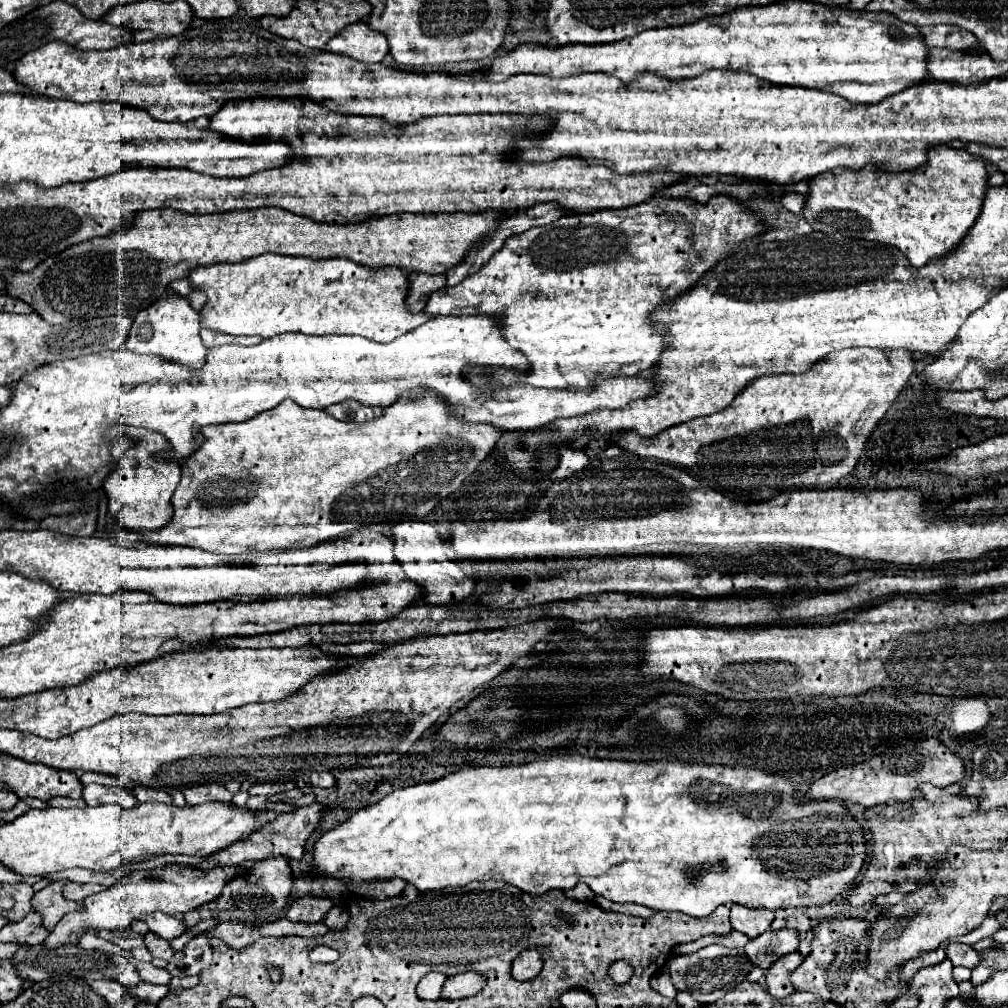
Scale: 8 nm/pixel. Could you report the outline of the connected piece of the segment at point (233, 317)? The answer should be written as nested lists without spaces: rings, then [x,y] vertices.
[[[265,253],[241,263],[225,265],[199,265],[189,271],[189,283],[207,295],[207,303],[201,309],[203,327],[227,335],[259,335],[275,337],[281,333],[303,335],[361,335],[377,343],[391,343],[393,339],[423,325],[431,315],[409,313],[405,309],[407,277],[397,267],[371,269],[349,259],[309,261],[309,257],[285,257]]]

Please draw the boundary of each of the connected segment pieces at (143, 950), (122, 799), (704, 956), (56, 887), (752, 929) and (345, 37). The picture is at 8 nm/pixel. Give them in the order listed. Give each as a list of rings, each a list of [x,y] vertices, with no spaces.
[[[137,923],[129,931],[121,931],[121,933],[97,933],[97,935],[101,935],[103,939],[109,939],[113,943],[117,943],[119,947],[123,947],[127,951],[131,951],[135,959],[151,961],[153,957],[151,957],[151,953],[147,951],[147,947],[143,943],[143,937],[145,937],[147,931],[149,931],[149,927],[145,923]]]
[[[85,785],[83,799],[87,805],[103,805],[103,803],[117,803],[121,807],[135,807],[133,795],[123,787],[107,787],[107,785]]]
[[[709,945],[705,949],[699,949],[697,953],[677,955],[669,961],[671,981],[673,981],[675,989],[687,991],[701,1005],[707,1005],[707,1003],[721,999],[729,989],[733,989],[733,985],[741,983],[751,969],[753,967],[749,965],[749,959],[743,955],[743,951],[727,949],[721,945]]]
[[[67,879],[55,881],[55,883],[47,885],[45,889],[41,889],[39,893],[35,893],[35,897],[33,897],[33,911],[43,915],[45,929],[53,929],[65,913],[79,909],[79,905],[75,901],[69,901],[63,897],[63,887],[67,883],[69,883]]]
[[[731,905],[731,921],[733,921],[735,931],[741,931],[751,939],[751,937],[761,935],[765,929],[769,929],[773,921],[773,911]]]
[[[359,21],[357,25],[349,25],[325,45],[325,51],[351,57],[355,61],[365,63],[379,63],[389,53],[389,45],[383,33],[373,31],[367,23]]]

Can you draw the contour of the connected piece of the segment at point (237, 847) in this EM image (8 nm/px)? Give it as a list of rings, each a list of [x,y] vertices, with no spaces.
[[[313,803],[309,807],[295,807],[289,813],[277,815],[277,819],[269,821],[265,825],[265,829],[257,831],[253,837],[241,839],[241,841],[229,845],[227,849],[217,851],[211,857],[205,857],[195,867],[199,867],[199,869],[213,869],[213,867],[225,867],[225,865],[243,865],[247,861],[257,861],[257,859],[275,857],[275,855],[283,855],[283,857],[291,857],[291,859],[301,859],[303,857],[305,841],[311,837],[311,833],[319,825],[319,819],[321,819],[321,805]]]

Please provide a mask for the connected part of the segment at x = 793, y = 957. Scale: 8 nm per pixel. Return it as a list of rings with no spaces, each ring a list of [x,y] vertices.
[[[793,951],[793,953],[787,953],[785,957],[779,957],[767,969],[765,985],[773,997],[781,999],[781,997],[789,997],[793,993],[793,987],[789,985],[789,973],[793,973],[803,963],[803,959],[805,957],[799,951]]]

